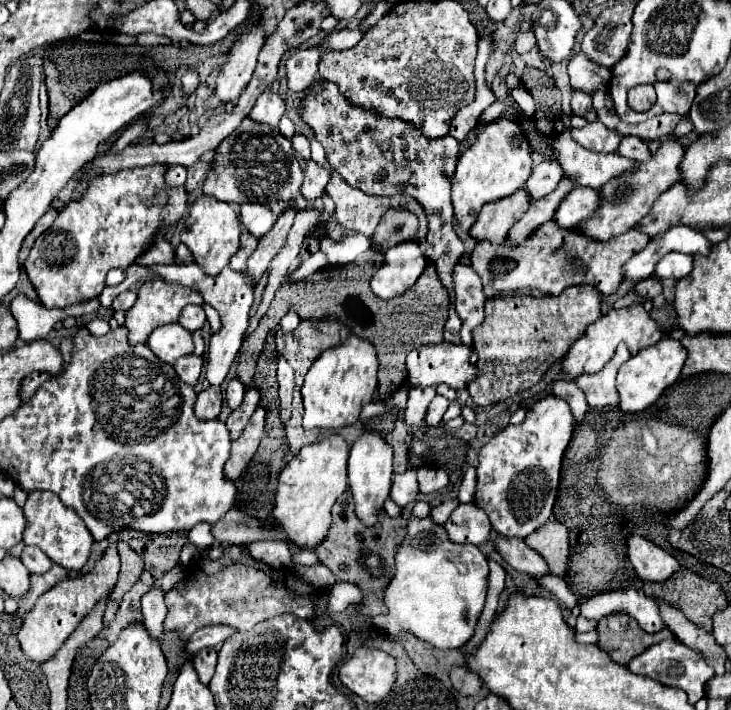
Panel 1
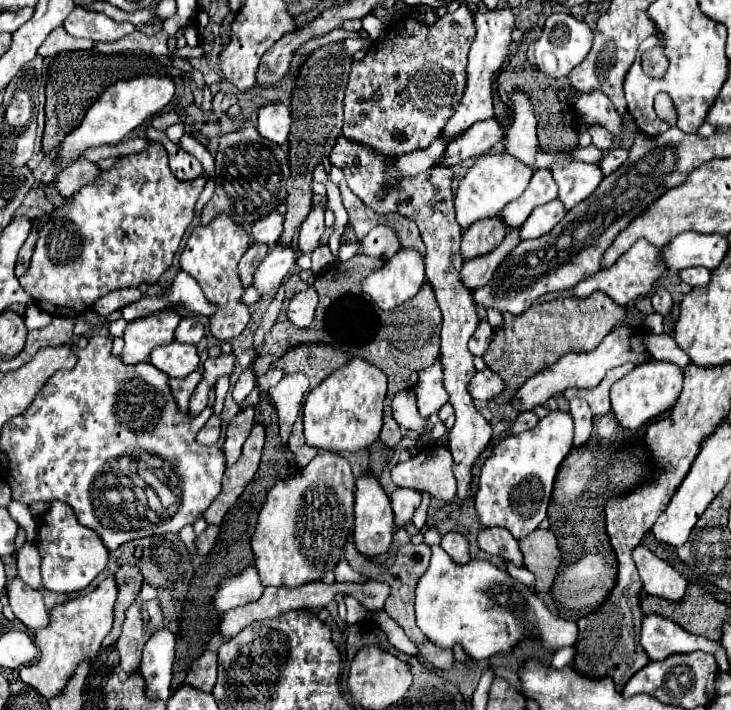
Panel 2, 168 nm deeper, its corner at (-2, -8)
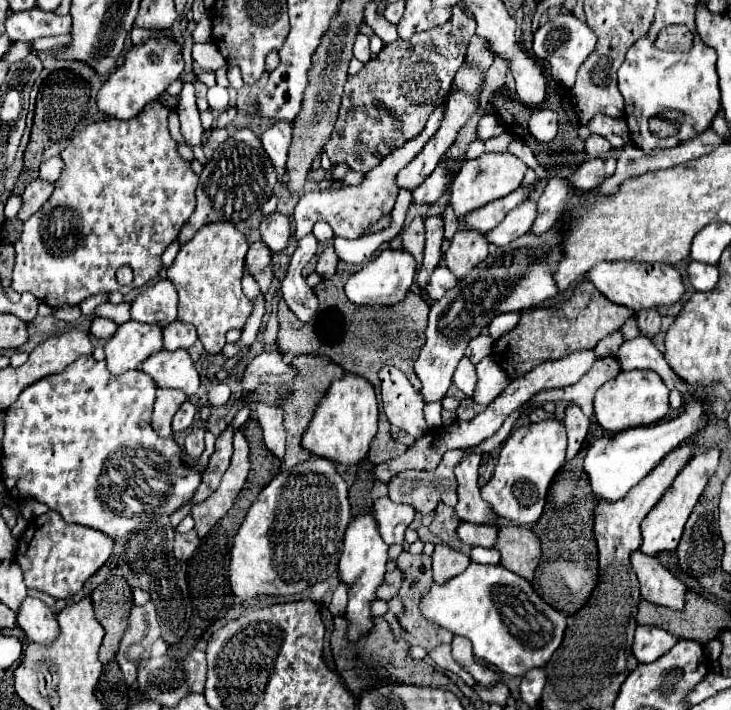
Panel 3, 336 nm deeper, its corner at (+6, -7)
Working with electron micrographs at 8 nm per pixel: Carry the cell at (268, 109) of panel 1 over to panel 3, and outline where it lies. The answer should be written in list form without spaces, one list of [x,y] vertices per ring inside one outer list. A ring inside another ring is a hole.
[[[274,122],[268,130],[264,130],[260,134],[260,142],[276,168],[284,168],[290,140],[292,140],[292,136],[290,136],[288,122]]]

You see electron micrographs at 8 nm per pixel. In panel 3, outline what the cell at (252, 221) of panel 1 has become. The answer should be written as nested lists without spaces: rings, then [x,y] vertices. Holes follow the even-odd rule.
[[[278,212],[266,216],[260,222],[260,236],[262,236],[262,242],[272,252],[284,250],[288,246],[288,240],[290,240],[290,222],[288,222],[288,218],[278,214]]]

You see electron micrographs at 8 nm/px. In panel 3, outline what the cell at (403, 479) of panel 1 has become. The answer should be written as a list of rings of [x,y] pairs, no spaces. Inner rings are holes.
[[[382,496],[374,502],[374,516],[378,522],[380,536],[386,544],[402,544],[404,530],[414,520],[416,510],[406,504],[396,504],[388,496]]]

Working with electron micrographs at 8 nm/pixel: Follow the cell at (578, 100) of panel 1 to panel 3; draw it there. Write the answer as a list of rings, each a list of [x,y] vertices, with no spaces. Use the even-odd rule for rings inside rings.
[[[590,134],[590,136],[586,138],[586,154],[588,154],[590,158],[602,158],[602,156],[606,156],[606,152],[608,152],[610,148],[612,148],[610,142],[608,142],[606,138],[598,136],[598,134]]]

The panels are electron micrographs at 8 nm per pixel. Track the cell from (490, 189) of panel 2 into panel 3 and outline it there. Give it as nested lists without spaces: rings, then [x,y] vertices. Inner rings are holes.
[[[482,154],[474,160],[468,160],[458,176],[454,178],[452,186],[450,186],[450,206],[454,210],[454,214],[458,216],[460,224],[464,222],[466,214],[470,214],[472,210],[478,210],[478,206],[486,206],[488,202],[494,202],[498,198],[504,198],[506,194],[514,192],[520,184],[522,184],[522,178],[526,174],[526,164],[514,156],[514,154]]]

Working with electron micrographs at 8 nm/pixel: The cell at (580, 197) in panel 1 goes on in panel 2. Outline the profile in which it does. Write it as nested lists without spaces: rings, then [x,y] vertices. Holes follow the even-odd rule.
[[[558,199],[536,207],[530,213],[530,217],[522,223],[520,239],[526,241],[526,239],[536,239],[536,237],[546,235],[548,231],[552,231],[552,227],[556,223],[560,223],[560,219],[564,219],[564,215],[566,215],[566,211],[564,211],[562,203],[558,203]]]

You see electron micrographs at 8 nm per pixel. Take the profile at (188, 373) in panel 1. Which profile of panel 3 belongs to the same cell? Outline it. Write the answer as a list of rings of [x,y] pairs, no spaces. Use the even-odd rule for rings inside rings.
[[[158,388],[156,392],[156,402],[154,402],[154,414],[152,414],[152,426],[160,436],[170,436],[172,434],[172,416],[176,414],[178,406],[186,400],[186,394],[182,390],[162,390]]]

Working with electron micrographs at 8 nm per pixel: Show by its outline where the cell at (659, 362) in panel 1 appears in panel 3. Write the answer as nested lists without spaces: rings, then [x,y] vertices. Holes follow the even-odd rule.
[[[622,370],[616,378],[600,386],[600,390],[596,392],[594,418],[604,430],[610,430],[610,432],[622,432],[634,426],[656,424],[670,410],[668,394],[670,390],[662,384],[662,378],[658,378],[654,370],[652,372],[650,370],[632,370],[632,372]]]

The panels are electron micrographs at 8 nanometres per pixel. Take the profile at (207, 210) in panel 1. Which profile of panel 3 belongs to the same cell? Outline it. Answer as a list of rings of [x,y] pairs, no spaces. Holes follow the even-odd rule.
[[[214,222],[202,226],[202,230],[180,248],[174,264],[168,268],[168,280],[174,282],[180,296],[178,320],[196,326],[198,338],[210,354],[220,352],[226,344],[226,332],[232,328],[240,330],[252,314],[252,304],[242,292],[246,250],[248,242],[234,224]]]

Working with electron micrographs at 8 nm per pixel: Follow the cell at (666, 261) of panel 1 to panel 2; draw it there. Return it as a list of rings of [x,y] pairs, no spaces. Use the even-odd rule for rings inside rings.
[[[688,267],[688,269],[680,271],[680,277],[684,283],[688,283],[692,287],[704,287],[710,283],[712,271],[706,267]]]

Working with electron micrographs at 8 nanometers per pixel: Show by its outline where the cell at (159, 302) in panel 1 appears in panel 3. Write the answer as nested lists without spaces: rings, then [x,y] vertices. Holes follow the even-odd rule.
[[[124,322],[104,346],[106,364],[112,374],[122,374],[132,368],[140,368],[140,364],[154,352],[162,350],[162,328],[140,324],[140,322]]]

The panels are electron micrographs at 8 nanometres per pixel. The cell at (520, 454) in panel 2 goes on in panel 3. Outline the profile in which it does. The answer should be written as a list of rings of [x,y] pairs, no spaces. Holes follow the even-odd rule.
[[[556,418],[516,428],[502,444],[494,476],[480,488],[482,498],[498,518],[516,524],[534,524],[546,504],[546,492],[558,470],[566,464],[566,430]]]

